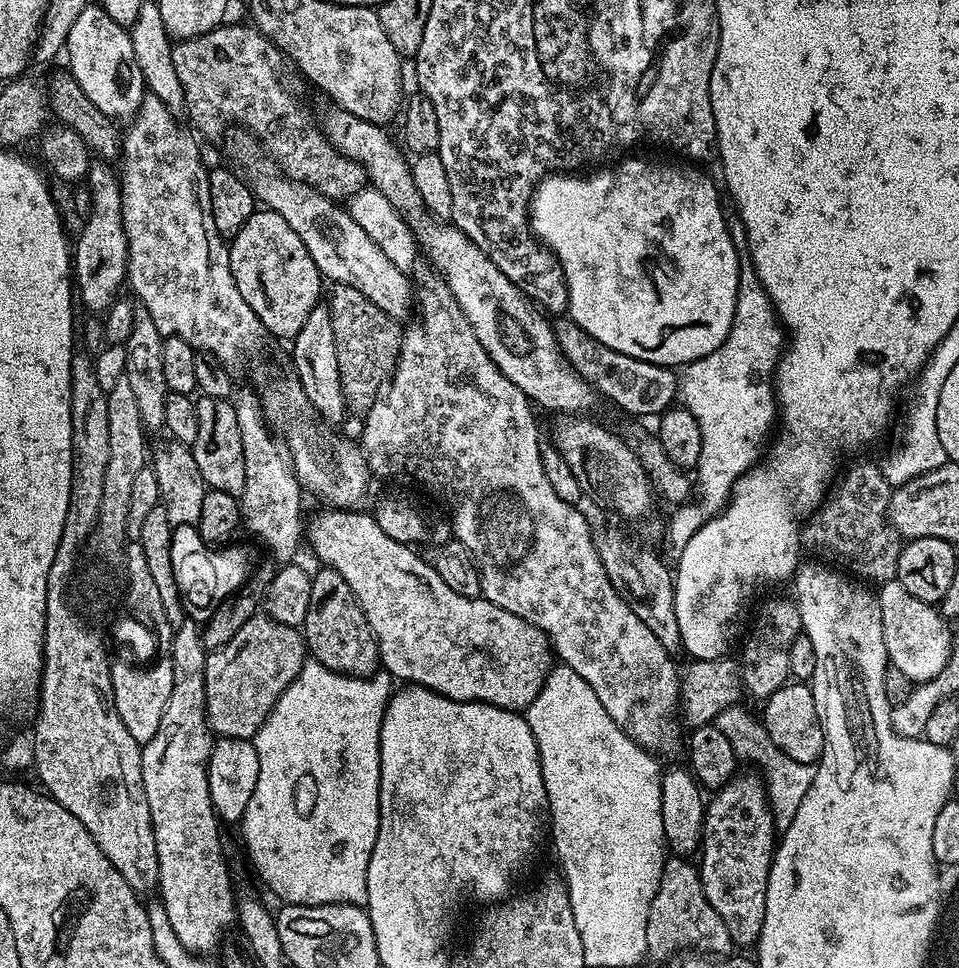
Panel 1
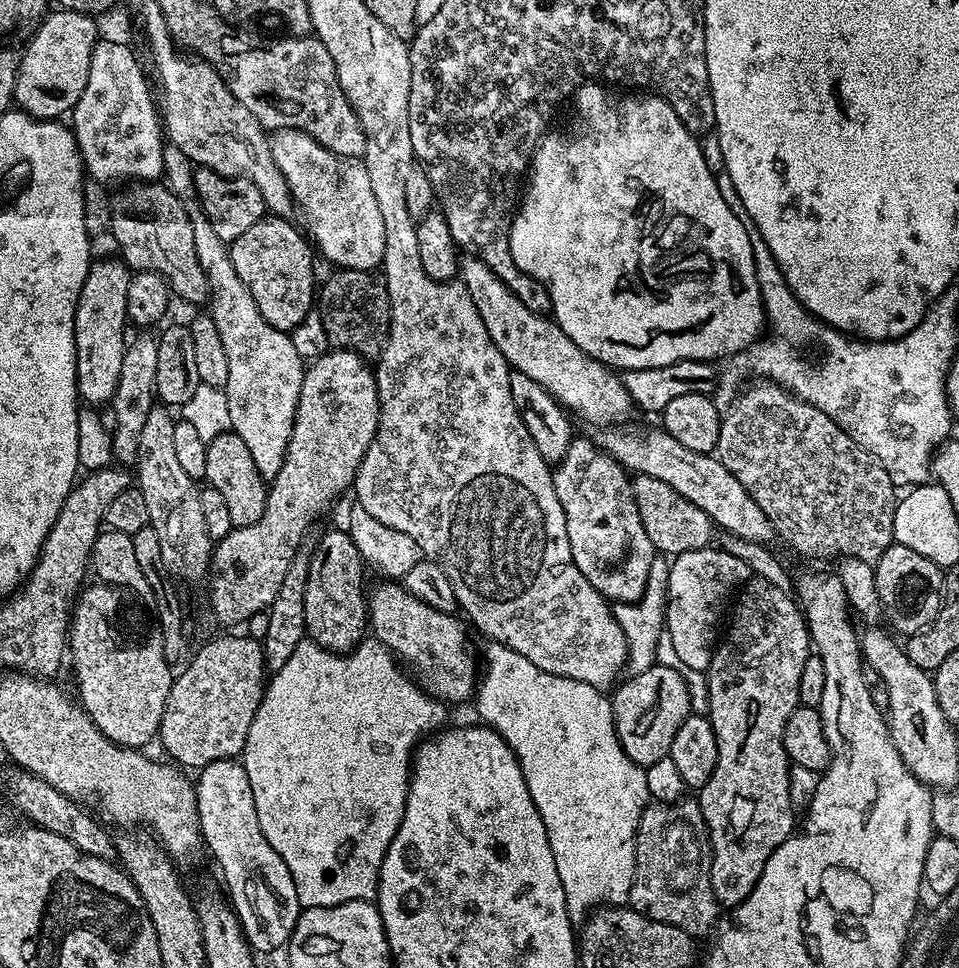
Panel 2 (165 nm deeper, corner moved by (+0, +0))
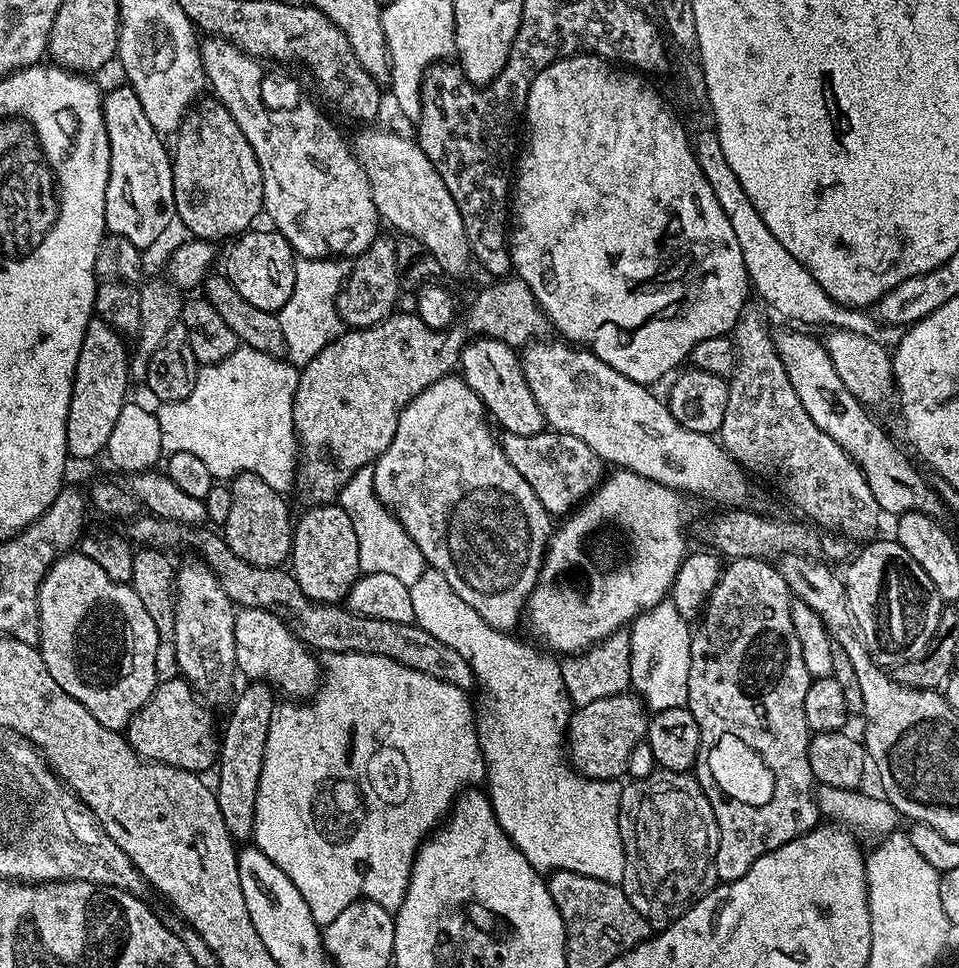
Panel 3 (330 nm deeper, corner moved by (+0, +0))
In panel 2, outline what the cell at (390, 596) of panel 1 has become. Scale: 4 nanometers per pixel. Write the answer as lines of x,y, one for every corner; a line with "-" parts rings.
382,583
386,584
378,585
366,600
371,635
382,641
393,656
409,664
407,667
428,695
449,705
471,701
478,687
478,660
472,657
465,621
455,620
453,613
434,610
434,606
410,594
403,583

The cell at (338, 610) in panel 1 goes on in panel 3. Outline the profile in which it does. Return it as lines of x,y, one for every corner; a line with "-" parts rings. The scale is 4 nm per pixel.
316,502
311,507
309,512
298,516
292,530
290,571
306,598
317,600
319,604
340,604
362,575
358,562
358,534
354,534
350,514
346,514
339,503

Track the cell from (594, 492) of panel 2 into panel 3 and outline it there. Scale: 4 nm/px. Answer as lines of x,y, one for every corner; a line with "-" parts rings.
545,430
538,434
504,432
502,443
506,458
510,458
510,464
522,474
522,478
526,478
526,482
530,482
534,494
538,494
542,506
549,514
567,513
573,507
572,500
586,500
600,487
606,475
605,461
594,454
594,450
590,450
582,438
574,438
574,434
555,430

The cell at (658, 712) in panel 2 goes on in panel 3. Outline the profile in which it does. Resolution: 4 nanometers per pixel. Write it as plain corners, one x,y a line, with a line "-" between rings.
628,690
577,707
568,719
566,733
566,752
572,767
590,780
623,777
628,771
632,752
645,743
649,719
650,712
644,701

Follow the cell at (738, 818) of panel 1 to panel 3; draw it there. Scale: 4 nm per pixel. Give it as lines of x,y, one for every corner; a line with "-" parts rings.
738,558
729,559
726,567
720,573
720,581
708,595
708,602
702,609
698,625
692,634
690,646
690,678
688,679
688,707
698,722
700,731
700,749
696,759
694,775
696,781
702,786
710,806
714,810
714,818
718,822
720,841
716,847
716,878
717,881
727,882
742,878
758,858
767,852
773,852
778,846
790,842
794,838
804,836
821,823
822,817
815,802
814,781
810,770
810,754
808,742
810,733
806,726
806,690
812,684
814,677
807,672
806,663
802,658
802,647
799,646
798,637
794,632
791,608
794,601
792,592
788,588
786,578
782,578
779,567
767,559

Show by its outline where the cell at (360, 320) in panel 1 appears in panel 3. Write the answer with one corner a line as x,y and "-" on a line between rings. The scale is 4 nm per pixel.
377,235
376,240
370,242
370,246
366,246
366,250
362,250
362,254
351,261
352,268
350,264
344,286
336,295
336,312
349,329
374,326
392,315
397,307
396,299
402,293
402,285
396,240
384,235

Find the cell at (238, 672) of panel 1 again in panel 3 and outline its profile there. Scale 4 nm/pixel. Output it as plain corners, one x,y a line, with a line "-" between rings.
162,680
157,683
154,694
132,715
126,735
130,747
156,764
169,764
187,772
204,774
218,760
218,728
212,725
212,716
203,700
192,691
187,680

